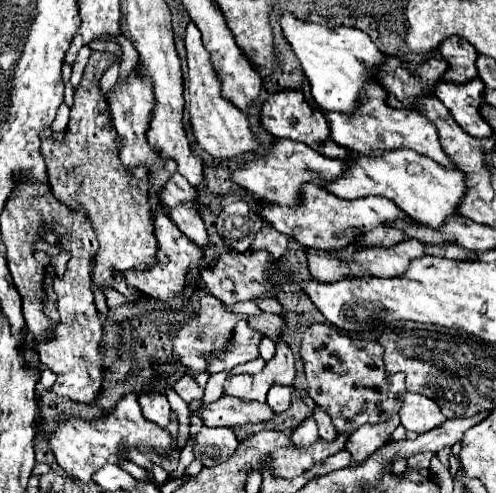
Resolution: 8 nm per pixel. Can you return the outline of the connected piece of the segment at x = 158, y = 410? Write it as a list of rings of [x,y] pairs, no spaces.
[[[147,393],[147,395],[141,395],[139,405],[143,409],[143,415],[149,421],[155,421],[161,427],[169,427],[171,425],[171,407],[169,407],[167,397],[163,393]]]

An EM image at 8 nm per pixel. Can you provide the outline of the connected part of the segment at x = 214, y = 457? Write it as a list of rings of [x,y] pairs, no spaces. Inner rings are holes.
[[[203,427],[195,443],[195,459],[205,467],[227,461],[239,449],[239,441],[229,427]]]

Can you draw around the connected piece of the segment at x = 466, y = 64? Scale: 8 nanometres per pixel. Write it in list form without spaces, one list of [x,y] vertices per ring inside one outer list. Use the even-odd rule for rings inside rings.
[[[449,37],[439,47],[439,53],[443,55],[443,59],[449,61],[449,71],[443,75],[445,81],[453,81],[453,83],[467,81],[469,83],[479,77],[479,71],[477,71],[479,53],[463,37]]]

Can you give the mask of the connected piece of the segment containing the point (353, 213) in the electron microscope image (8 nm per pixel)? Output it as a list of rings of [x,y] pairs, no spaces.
[[[305,185],[303,205],[299,205],[299,209],[265,203],[261,207],[261,217],[267,219],[277,231],[295,237],[301,245],[309,249],[321,249],[321,251],[339,251],[355,243],[359,231],[371,231],[377,225],[387,225],[395,221],[415,223],[387,197],[363,197],[363,199],[347,201],[347,199],[335,197],[333,193],[327,193],[327,189],[319,185]]]

